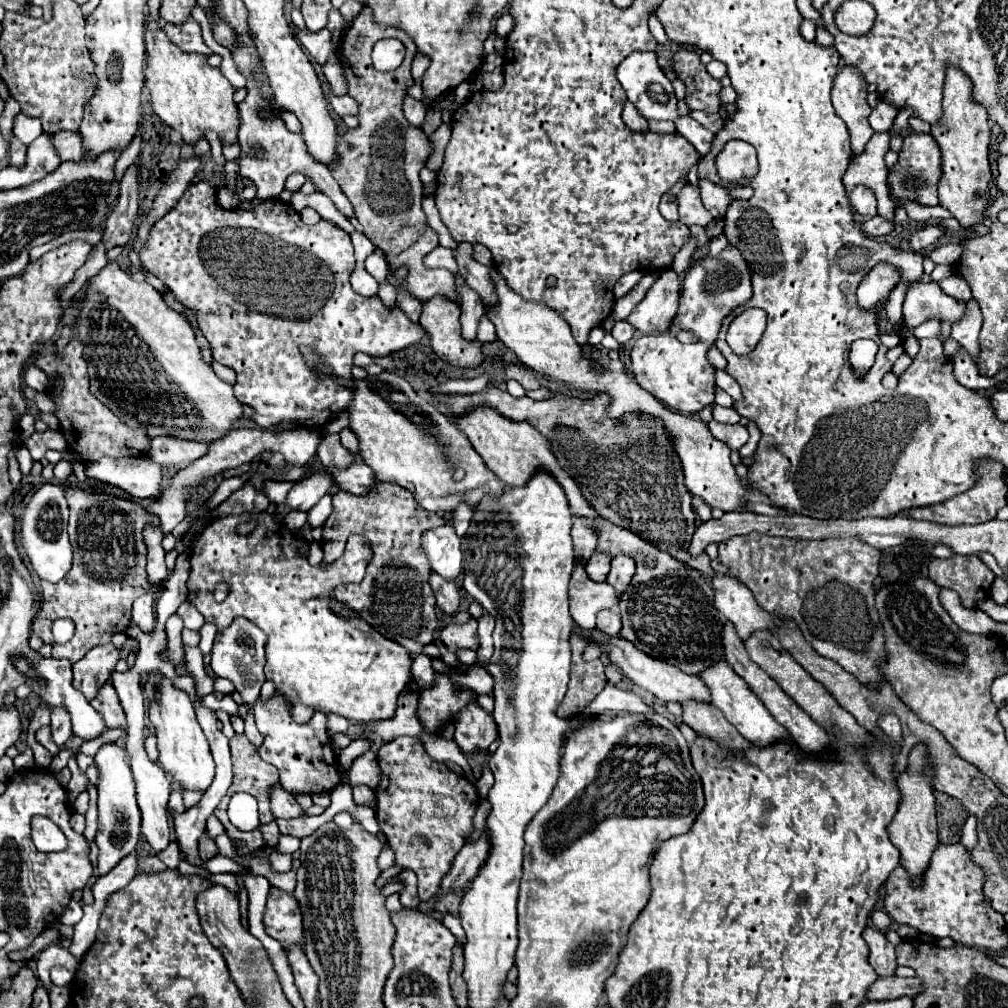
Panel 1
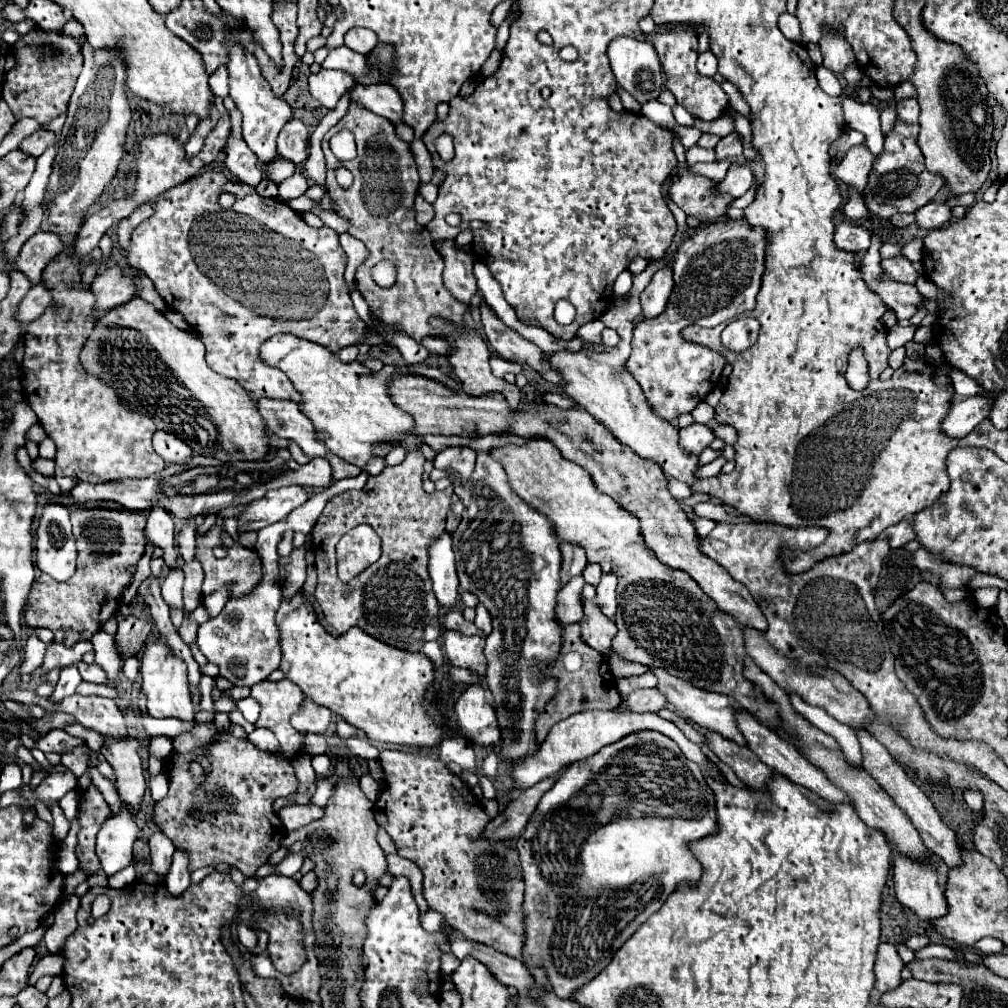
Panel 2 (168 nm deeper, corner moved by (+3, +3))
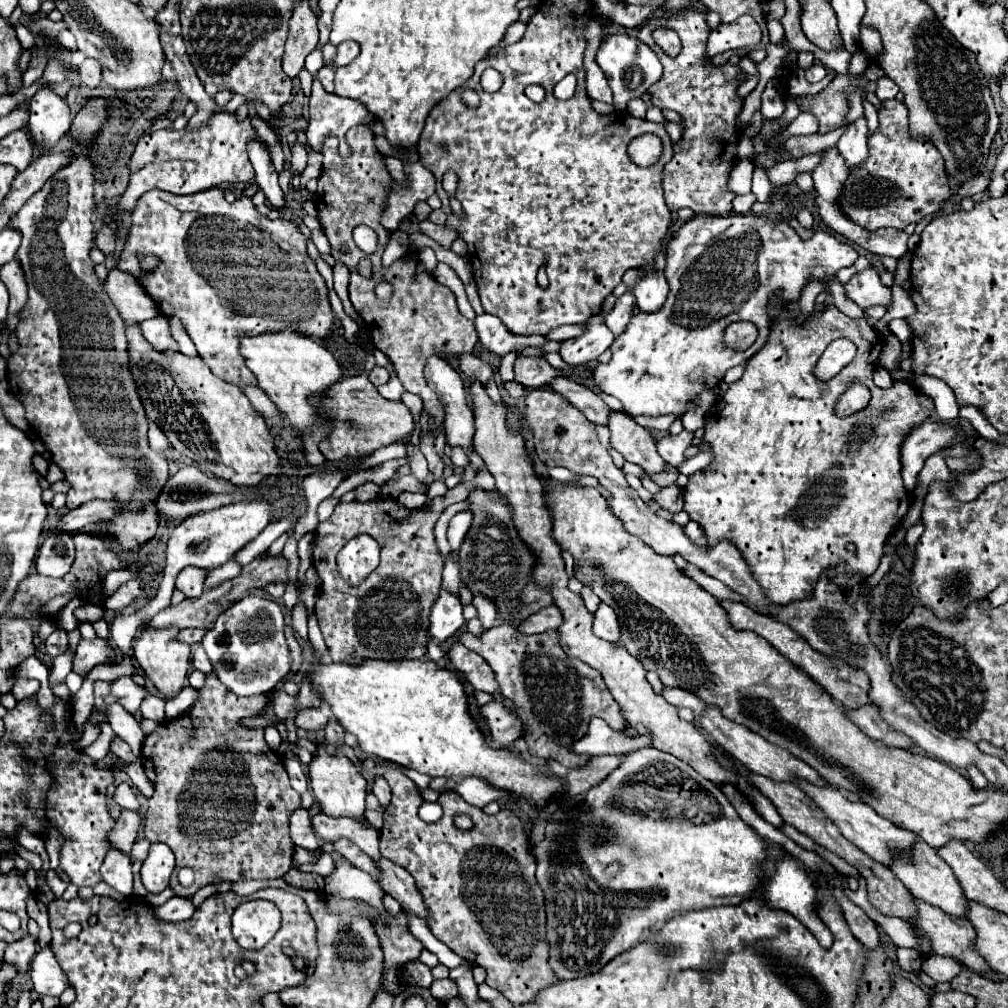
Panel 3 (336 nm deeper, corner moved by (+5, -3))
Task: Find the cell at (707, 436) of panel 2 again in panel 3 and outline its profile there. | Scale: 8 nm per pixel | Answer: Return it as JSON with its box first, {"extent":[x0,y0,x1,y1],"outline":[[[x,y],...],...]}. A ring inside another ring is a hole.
{"extent":[656,431,692,465],"outline":[[[682,431],[678,435],[666,435],[664,439],[660,439],[656,443],[658,447],[658,453],[660,457],[670,463],[670,465],[680,465],[684,461],[684,451],[690,447],[690,441],[692,441],[692,433],[690,431]]]}

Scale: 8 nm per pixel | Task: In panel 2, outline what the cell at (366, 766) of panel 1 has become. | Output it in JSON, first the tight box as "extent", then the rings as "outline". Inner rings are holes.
{"extent":[360,773,380,803],"outline":[[[366,773],[366,775],[360,775],[360,787],[362,787],[362,791],[366,793],[366,797],[374,803],[376,797],[378,797],[378,791],[380,791],[378,781],[374,781],[374,779],[370,777],[370,773]]]}

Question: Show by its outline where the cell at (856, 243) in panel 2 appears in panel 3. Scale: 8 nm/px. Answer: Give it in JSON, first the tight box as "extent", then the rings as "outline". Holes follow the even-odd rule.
{"extent":[594,215,858,417],"outline":[[[696,215],[692,217],[690,221],[686,221],[678,231],[676,235],[668,241],[666,245],[666,279],[668,279],[668,285],[670,285],[670,291],[668,291],[668,299],[666,303],[660,307],[660,311],[656,313],[638,313],[630,319],[626,331],[612,343],[610,351],[612,351],[612,361],[606,363],[606,365],[596,365],[594,369],[594,379],[596,383],[602,387],[604,393],[608,395],[614,395],[616,399],[622,401],[622,405],[626,407],[626,411],[630,415],[648,415],[648,417],[660,417],[660,415],[668,415],[668,413],[674,413],[674,411],[682,411],[684,405],[694,399],[696,395],[700,395],[704,389],[710,389],[714,385],[718,385],[724,377],[724,373],[730,369],[730,367],[736,367],[736,365],[742,365],[746,363],[756,351],[759,351],[768,339],[768,331],[770,331],[770,313],[768,313],[768,307],[774,303],[772,297],[776,297],[782,305],[788,305],[788,303],[796,303],[800,301],[800,293],[802,289],[808,285],[810,279],[816,279],[820,283],[826,283],[830,277],[836,275],[836,271],[840,271],[842,267],[850,267],[854,265],[854,261],[858,259],[858,253],[852,245],[836,239],[832,233],[828,231],[814,231],[814,235],[810,239],[800,239],[800,235],[784,221],[770,221],[770,219],[764,219],[760,215]],[[734,321],[752,321],[756,327],[758,327],[758,341],[755,340],[750,349],[746,351],[738,351],[738,349],[730,349],[726,347],[724,343],[724,331],[730,323]]]}

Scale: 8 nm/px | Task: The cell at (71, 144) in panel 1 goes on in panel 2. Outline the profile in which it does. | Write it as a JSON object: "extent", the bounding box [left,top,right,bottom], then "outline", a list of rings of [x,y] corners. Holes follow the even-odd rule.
{"extent":[20,129,58,157],"outline":[[[38,129],[36,133],[32,133],[30,137],[26,137],[20,143],[20,149],[32,157],[40,157],[50,145],[58,147],[58,133],[54,131],[46,131],[46,129]]]}

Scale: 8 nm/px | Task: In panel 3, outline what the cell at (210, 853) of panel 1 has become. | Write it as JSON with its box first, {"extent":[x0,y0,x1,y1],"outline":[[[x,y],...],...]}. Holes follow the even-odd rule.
{"extent":[142,673,300,897],"outline":[[[206,673],[206,681],[204,685],[198,689],[198,699],[192,703],[190,709],[186,709],[178,719],[174,721],[166,721],[164,725],[160,725],[152,735],[146,737],[144,745],[142,745],[142,765],[144,765],[144,771],[146,771],[146,777],[154,783],[156,791],[154,791],[154,797],[148,801],[148,811],[146,811],[146,817],[144,817],[144,833],[146,833],[146,839],[150,839],[152,843],[154,841],[160,841],[160,843],[166,843],[172,853],[176,855],[176,867],[174,867],[174,873],[172,873],[172,889],[180,895],[180,897],[188,897],[188,895],[194,895],[200,887],[204,885],[210,885],[210,881],[218,879],[218,881],[240,881],[240,879],[278,879],[282,877],[290,867],[292,867],[292,855],[294,855],[294,843],[290,839],[290,815],[300,807],[300,795],[290,787],[290,779],[288,779],[288,773],[286,773],[286,767],[282,763],[282,759],[270,751],[270,747],[266,745],[264,741],[264,729],[262,727],[244,727],[242,725],[242,719],[244,717],[258,717],[260,711],[270,703],[268,695],[252,695],[252,697],[238,697],[238,695],[232,695],[232,691],[228,691],[228,687],[224,687],[218,679],[216,679],[216,673]],[[178,749],[214,749],[214,751],[200,751],[200,753],[186,753],[186,751],[178,751]],[[218,751],[238,751],[238,753],[228,753],[228,761],[222,757],[222,753]],[[182,867],[190,867],[196,875],[196,881],[190,885],[190,887],[182,887],[176,879],[178,875],[178,869]]]}

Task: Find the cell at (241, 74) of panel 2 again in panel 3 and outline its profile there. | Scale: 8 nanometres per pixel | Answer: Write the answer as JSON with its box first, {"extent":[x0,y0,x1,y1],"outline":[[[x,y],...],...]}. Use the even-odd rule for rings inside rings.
{"extent":[248,143,286,209],"outline":[[[250,143],[248,145],[248,155],[252,161],[252,167],[256,171],[256,185],[260,187],[260,191],[266,195],[266,201],[274,207],[274,209],[286,209],[286,197],[278,185],[278,173],[270,161],[268,151],[264,149],[262,143]]]}

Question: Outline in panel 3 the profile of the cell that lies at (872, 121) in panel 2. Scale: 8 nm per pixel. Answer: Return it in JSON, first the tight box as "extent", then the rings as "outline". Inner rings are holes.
{"extent":[862,99,878,133],"outline":[[[864,99],[862,105],[864,105],[864,117],[866,117],[866,121],[868,121],[868,129],[870,129],[870,133],[872,133],[872,131],[878,127],[878,113],[876,113],[876,107],[874,107],[868,99]]]}

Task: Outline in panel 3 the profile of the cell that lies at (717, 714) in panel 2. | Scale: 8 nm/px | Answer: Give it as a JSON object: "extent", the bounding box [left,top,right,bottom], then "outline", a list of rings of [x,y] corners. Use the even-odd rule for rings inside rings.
{"extent":[702,707,830,787],"outline":[[[708,707],[704,711],[704,717],[702,717],[702,729],[706,729],[712,739],[724,747],[734,759],[738,759],[740,763],[744,763],[752,773],[756,775],[764,775],[772,781],[806,781],[806,783],[812,783],[812,785],[818,785],[818,787],[828,787],[830,783],[824,781],[816,769],[808,767],[808,763],[804,763],[802,759],[796,759],[796,755],[792,755],[788,749],[782,749],[782,747],[776,747],[772,743],[768,743],[764,737],[748,731],[748,727],[740,725],[740,723],[732,723],[730,719],[726,719],[720,709],[716,707]]]}

